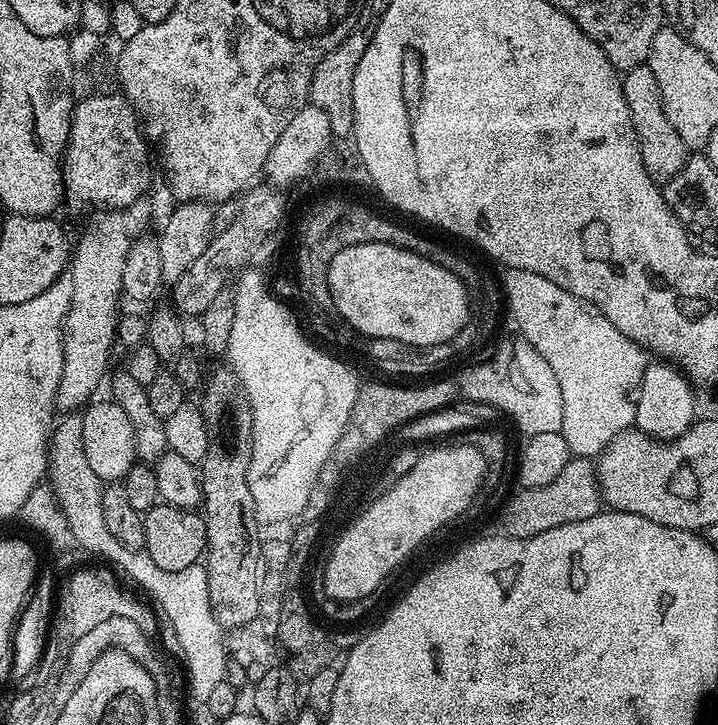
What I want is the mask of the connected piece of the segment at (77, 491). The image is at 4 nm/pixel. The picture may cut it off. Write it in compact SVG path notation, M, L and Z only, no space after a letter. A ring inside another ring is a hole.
M64 414L59 417L55 421L54 427L50 433L50 480L52 476L52 482L50 481L50 488L52 492L55 493L56 500L60 504L60 508L62 510L62 514L66 516L66 520L69 522L69 526L71 530L73 530L73 538L75 543L85 549L88 554L91 554L93 557L101 556L103 563L105 565L111 566L121 577L129 576L130 579L133 580L134 583L137 584L140 588L145 588L146 591L149 592L150 595L156 599L155 607L159 609L161 612L164 611L164 616L168 619L168 624L172 627L172 632L176 635L176 640L180 643L180 652L184 655L184 660L182 658L183 667L186 669L186 688L190 693L191 699L192 696L194 701L196 702L206 702L210 698L211 692L214 690L214 686L218 686L218 682L222 682L224 679L224 671L226 670L226 666L228 665L229 657L227 655L224 656L224 635L226 635L225 629L221 626L218 621L214 618L214 614L212 613L212 608L206 602L206 572L203 567L193 566L187 568L186 570L174 570L171 572L170 570L162 570L162 566L154 566L154 562L150 558L150 554L138 548L130 548L128 546L122 546L122 542L118 542L118 538L114 538L114 534L110 534L110 530L106 526L106 521L102 518L102 494L104 493L102 487L102 481L98 478L98 474L94 474L94 470L90 470L90 462L86 459L86 450L82 450L82 415L80 414Z

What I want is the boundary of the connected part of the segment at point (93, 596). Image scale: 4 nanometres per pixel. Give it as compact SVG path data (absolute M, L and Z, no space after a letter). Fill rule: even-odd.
M82 566L75 569L67 578L56 596L56 609L52 620L52 637L49 637L45 645L44 657L39 666L28 676L23 677L20 686L31 686L41 681L52 678L60 661L67 655L68 648L72 642L85 635L92 627L98 626L116 618L129 618L130 622L137 623L145 638L154 640L156 633L155 611L130 591L122 588L119 584L119 577L106 566L100 568L88 568ZM154 613L154 614L153 614Z

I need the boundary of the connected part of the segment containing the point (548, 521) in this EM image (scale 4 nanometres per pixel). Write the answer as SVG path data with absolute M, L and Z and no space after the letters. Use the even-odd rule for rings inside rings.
M569 458L554 482L546 486L520 488L517 493L504 508L503 531L519 540L534 538L534 534L546 534L546 530L554 530L554 526L566 526L566 522L594 518L602 510L598 472L593 461L588 458Z

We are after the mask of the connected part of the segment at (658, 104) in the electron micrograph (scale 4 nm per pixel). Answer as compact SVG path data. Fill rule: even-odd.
M647 63L634 66L623 73L622 83L626 102L630 106L630 118L634 122L638 146L642 150L642 166L646 166L646 174L650 174L650 178L657 182L672 179L675 181L677 179L675 176L683 170L684 163L690 156L690 150L682 142L682 138L678 138L678 130L674 130L670 118L666 118L666 110L662 106L662 94L658 86L658 78L654 78L654 70L650 70Z

